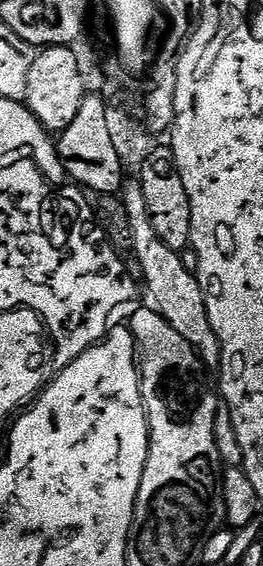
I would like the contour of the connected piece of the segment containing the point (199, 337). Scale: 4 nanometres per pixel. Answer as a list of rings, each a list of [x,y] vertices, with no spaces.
[[[129,179],[122,185],[121,201],[125,207],[125,224],[131,227],[131,246],[133,258],[139,261],[143,268],[144,287],[151,294],[150,300],[165,321],[174,326],[175,331],[182,335],[192,346],[208,369],[216,369],[221,362],[221,347],[218,336],[211,326],[207,316],[206,298],[199,286],[196,273],[187,266],[180,253],[158,240],[155,228],[151,226],[150,215],[147,214],[146,199],[140,179]]]

